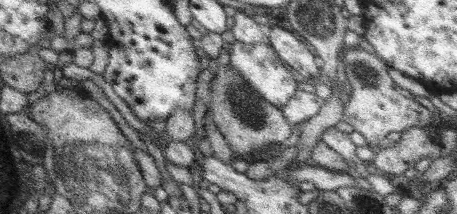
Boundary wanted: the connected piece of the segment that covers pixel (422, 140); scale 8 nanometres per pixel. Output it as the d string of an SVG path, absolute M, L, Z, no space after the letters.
M418 127L407 128L400 133L400 139L392 147L379 149L369 163L369 169L390 178L402 175L407 169L424 159L441 156L440 145L428 139L428 129Z

